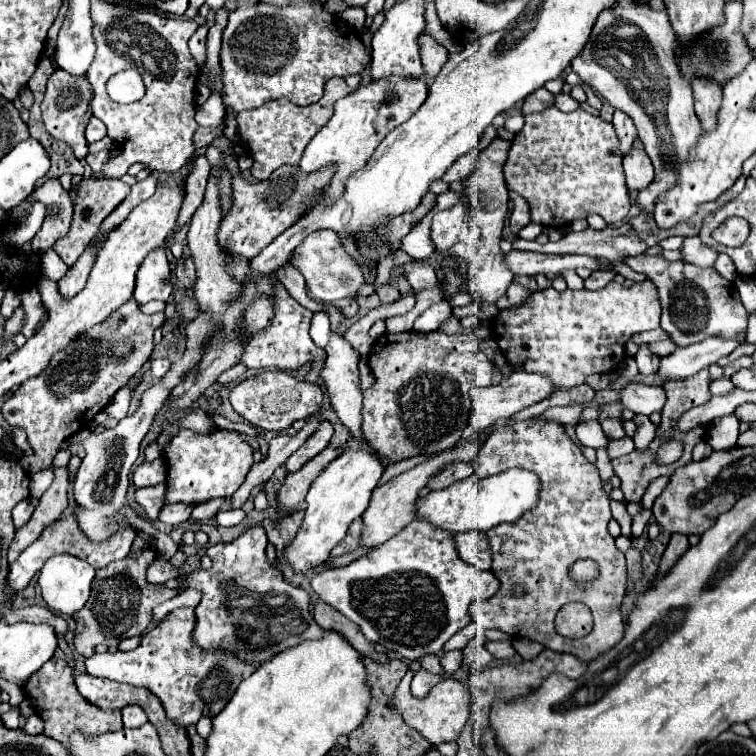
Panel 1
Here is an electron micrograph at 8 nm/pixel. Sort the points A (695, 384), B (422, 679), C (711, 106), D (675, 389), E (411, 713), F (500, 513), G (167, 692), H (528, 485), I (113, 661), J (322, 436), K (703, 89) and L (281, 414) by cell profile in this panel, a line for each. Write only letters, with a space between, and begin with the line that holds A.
A D
B
C K
E
F H
G I
J
L

